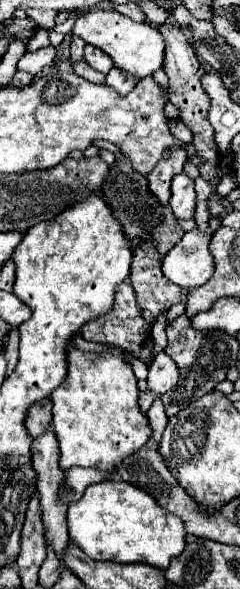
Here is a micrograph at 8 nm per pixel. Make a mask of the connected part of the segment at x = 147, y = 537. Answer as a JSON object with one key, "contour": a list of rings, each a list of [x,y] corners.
{"contour":[[[122,480],[88,486],[86,494],[68,508],[68,532],[70,540],[94,560],[142,562],[160,570],[168,570],[170,560],[186,548],[184,522],[166,508],[160,508],[140,488]]]}

